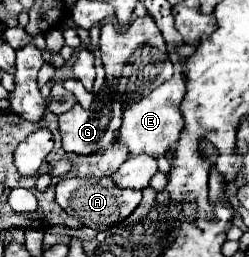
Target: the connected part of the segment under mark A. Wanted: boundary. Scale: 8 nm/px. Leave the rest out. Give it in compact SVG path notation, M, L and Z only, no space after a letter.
M111 177L103 179L61 179L57 183L57 203L85 227L97 227L99 231L125 221L141 201L141 191L119 189Z

